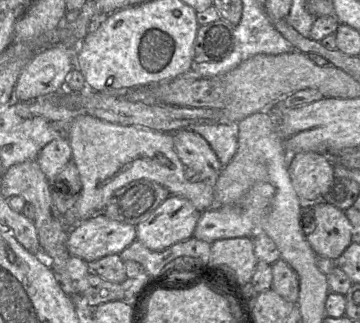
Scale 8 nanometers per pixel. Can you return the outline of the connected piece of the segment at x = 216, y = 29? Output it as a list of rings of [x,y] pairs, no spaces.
[[[222,18],[199,25],[194,41],[194,64],[217,62],[227,57],[234,48],[234,27]]]

